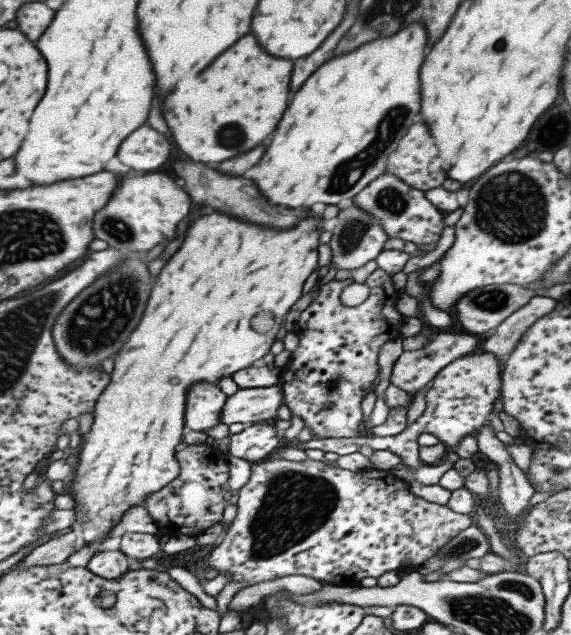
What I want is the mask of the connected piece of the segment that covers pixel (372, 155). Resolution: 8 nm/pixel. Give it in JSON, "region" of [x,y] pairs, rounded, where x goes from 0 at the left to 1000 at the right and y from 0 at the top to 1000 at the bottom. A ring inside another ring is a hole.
{"region":[[[727,36],[699,46],[678,61],[667,58],[590,93],[576,93],[555,112],[548,112],[527,140],[513,150],[471,219],[475,228],[468,228],[457,254],[443,263],[440,285],[447,285],[454,304],[471,320],[496,323],[503,329],[545,326],[548,320],[588,323],[601,313],[616,313],[630,298],[674,271],[678,244],[688,239],[699,216],[713,202],[734,191],[730,115],[741,96],[741,68],[744,49]]]}

